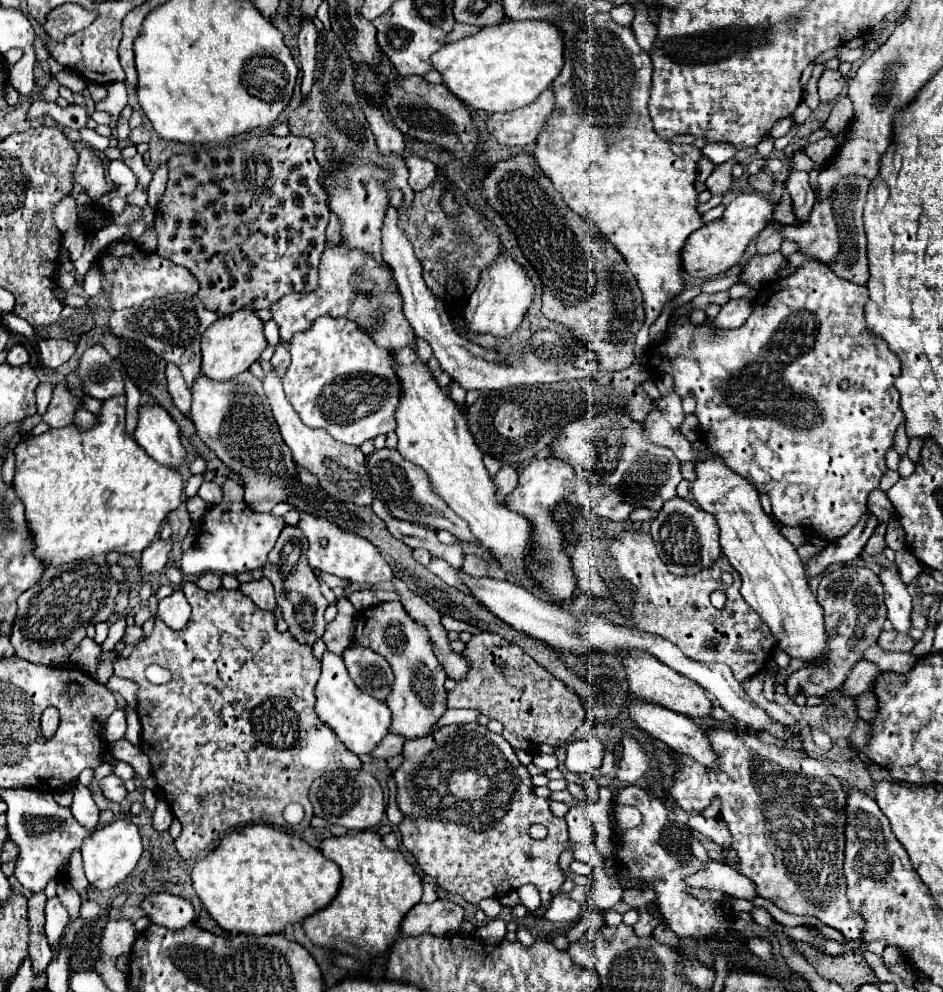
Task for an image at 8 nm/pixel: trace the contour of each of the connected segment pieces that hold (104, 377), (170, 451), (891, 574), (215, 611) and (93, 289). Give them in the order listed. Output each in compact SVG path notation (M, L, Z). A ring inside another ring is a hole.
M92 345L82 355L76 367L82 391L94 399L108 399L124 395L124 379L116 361L106 353L102 345Z
M140 403L134 439L162 465L178 469L184 463L186 451L180 443L180 429L168 411L158 403Z
M884 567L878 573L882 585L884 585L884 597L888 607L888 619L892 621L894 629L900 633L906 633L910 627L910 613L912 613L912 597L906 589L906 583L900 577L898 569Z
M186 581L182 585L182 591L190 597L190 605L192 605L192 617L188 621L188 625L180 631L170 629L168 625L164 625L164 621L156 619L154 629L148 637L142 637L134 651L126 657L126 659L118 659L114 661L114 675L122 677L122 679L130 679L138 685L138 719L142 725L142 735L140 735L140 749L144 755L148 755L150 765L152 765L152 773L160 785L160 789L164 791L164 797L170 805L170 811L174 813L174 817L182 823L182 833L180 837L174 841L176 851L184 857L184 859L192 859L198 853L210 849L230 827L234 825L242 825L242 823L268 823L268 825L278 825L286 831L304 831L306 827L310 827L310 819L312 819L312 803L308 799L308 791L310 785L316 777L334 771L334 769L360 769L360 757L356 753L352 753L350 749L346 749L346 745L342 745L342 741L338 741L336 733L318 721L316 711L314 711L314 687L316 681L320 677L320 661L312 655L312 649L308 645L300 645L294 641L294 637L290 637L288 631L280 633L276 631L276 617L270 611L262 611L258 609L250 597L246 597L240 591L226 591L226 589L218 589L218 591L202 591L198 589L192 581ZM148 665L160 665L170 669L172 679L164 685L152 685L146 677L144 671ZM288 803L300 803L304 807L304 819L298 825L290 825L284 821L282 811Z
M94 265L88 269L88 273L86 273L86 279L84 279L84 293L88 295L88 297L94 297L94 295L98 295L98 291L100 291L100 281L102 281L102 275L100 275L100 271L98 269L94 269Z

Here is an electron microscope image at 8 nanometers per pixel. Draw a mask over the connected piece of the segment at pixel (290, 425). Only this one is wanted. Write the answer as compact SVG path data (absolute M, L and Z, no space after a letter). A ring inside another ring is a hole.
M259 359L258 362L262 369L266 371L266 379L264 379L266 397L268 397L270 405L272 405L274 419L276 419L276 423L280 427L284 443L292 451L294 461L298 465L302 465L304 469L308 469L310 473L314 473L318 477L322 489L326 493L330 493L332 497L336 497L340 501L350 501L350 503L360 505L360 507L370 507L372 501L374 501L374 493L372 493L374 489L372 489L372 481L370 481L368 469L366 469L364 453L358 447L334 441L334 437L330 437L330 433L326 433L324 429L306 427L300 421L300 417L294 413L290 401L286 401L286 395L284 395L284 389L282 389L282 381L276 377L276 373L270 367L270 363L262 359Z

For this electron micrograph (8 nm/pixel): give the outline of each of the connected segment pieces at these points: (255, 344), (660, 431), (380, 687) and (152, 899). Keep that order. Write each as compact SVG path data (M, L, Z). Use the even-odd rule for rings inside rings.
M238 309L226 317L220 317L202 335L202 373L216 381L228 381L250 369L250 365L266 349L266 337L262 333L262 327L264 323L254 309Z
M670 393L654 401L654 409L648 413L642 431L652 443L668 447L678 461L704 461L704 455L692 451L690 441L678 431L684 417L682 399L676 393Z
M348 647L342 653L346 669L352 681L368 695L386 701L390 687L394 683L394 673L388 661L368 647Z
M152 893L140 901L144 915L162 927L182 929L194 921L194 909L190 901L170 895L170 893Z

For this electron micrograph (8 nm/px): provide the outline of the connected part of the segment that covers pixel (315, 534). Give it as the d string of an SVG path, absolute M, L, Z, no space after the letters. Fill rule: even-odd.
M302 515L298 521L298 527L310 541L310 549L306 551L306 557L308 557L308 563L312 569L344 577L352 583L374 583L374 579L390 579L392 577L390 565L382 559L382 555L376 551L376 547L370 541L366 541L354 533L346 533L346 531L338 529L336 525L328 523L326 519L318 519L312 515ZM322 537L328 539L326 549L322 549L318 545L318 539L322 539Z

